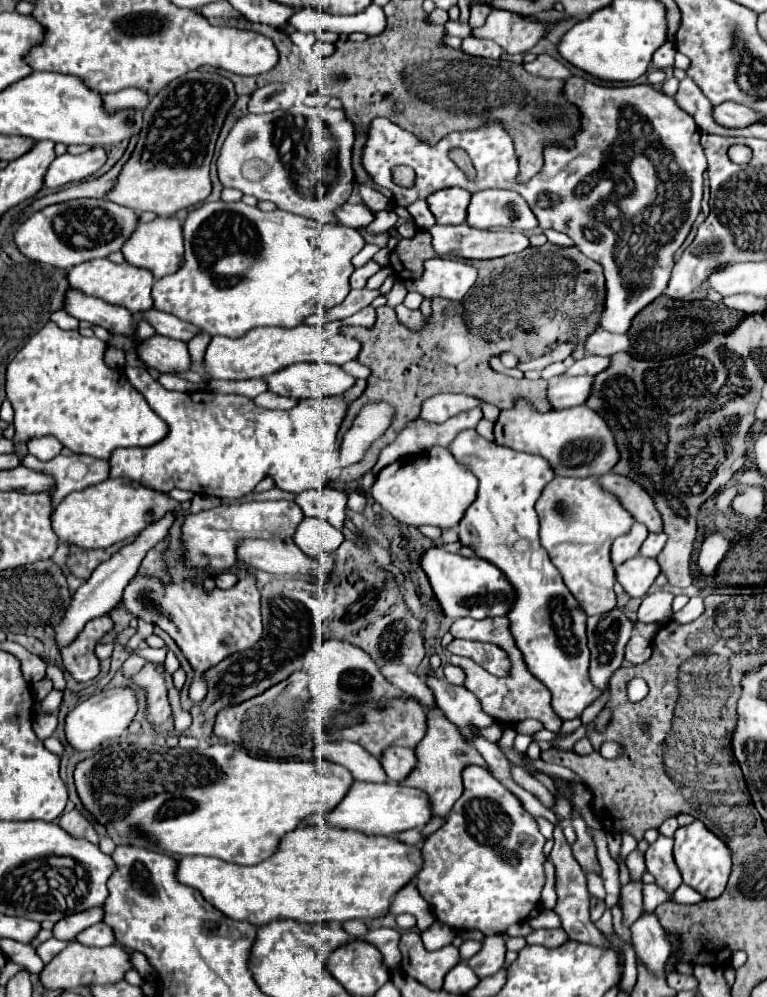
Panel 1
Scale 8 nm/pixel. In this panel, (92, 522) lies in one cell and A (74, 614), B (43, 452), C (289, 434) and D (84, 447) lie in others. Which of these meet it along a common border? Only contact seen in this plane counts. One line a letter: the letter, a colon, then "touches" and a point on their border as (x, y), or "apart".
A: touches (153, 521)
B: apart
C: touches (140, 483)
D: apart

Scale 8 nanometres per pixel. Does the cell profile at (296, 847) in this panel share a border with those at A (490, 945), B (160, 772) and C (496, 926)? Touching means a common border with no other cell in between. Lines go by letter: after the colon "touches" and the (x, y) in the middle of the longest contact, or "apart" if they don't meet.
A: apart
B: touches (255, 863)
C: touches (422, 862)

